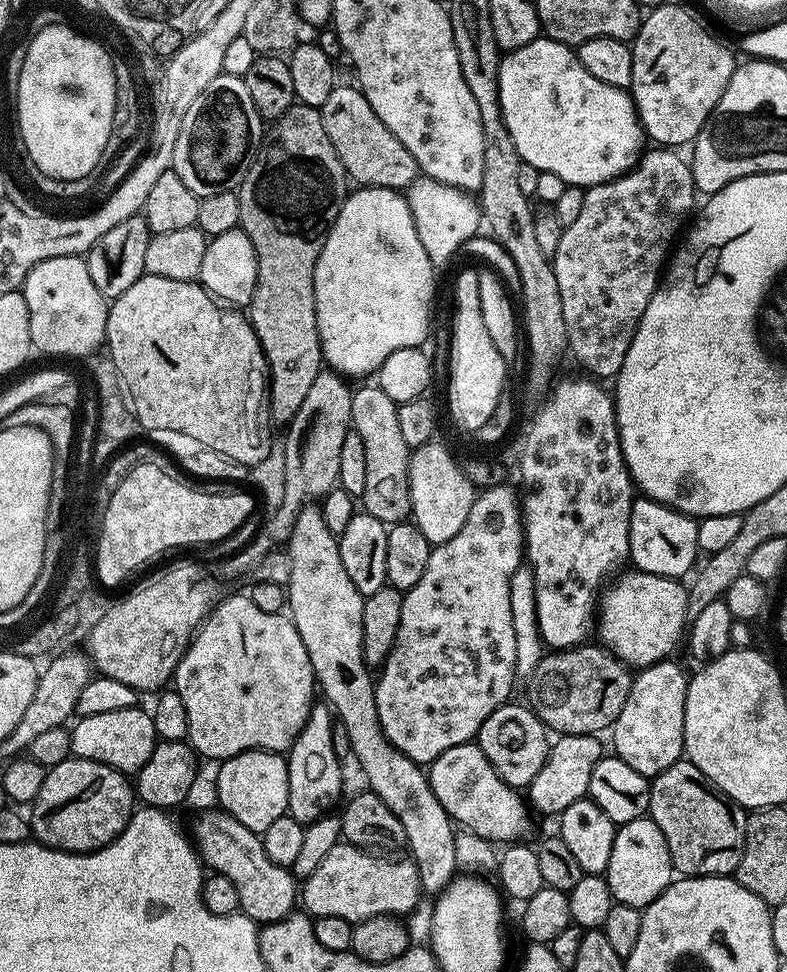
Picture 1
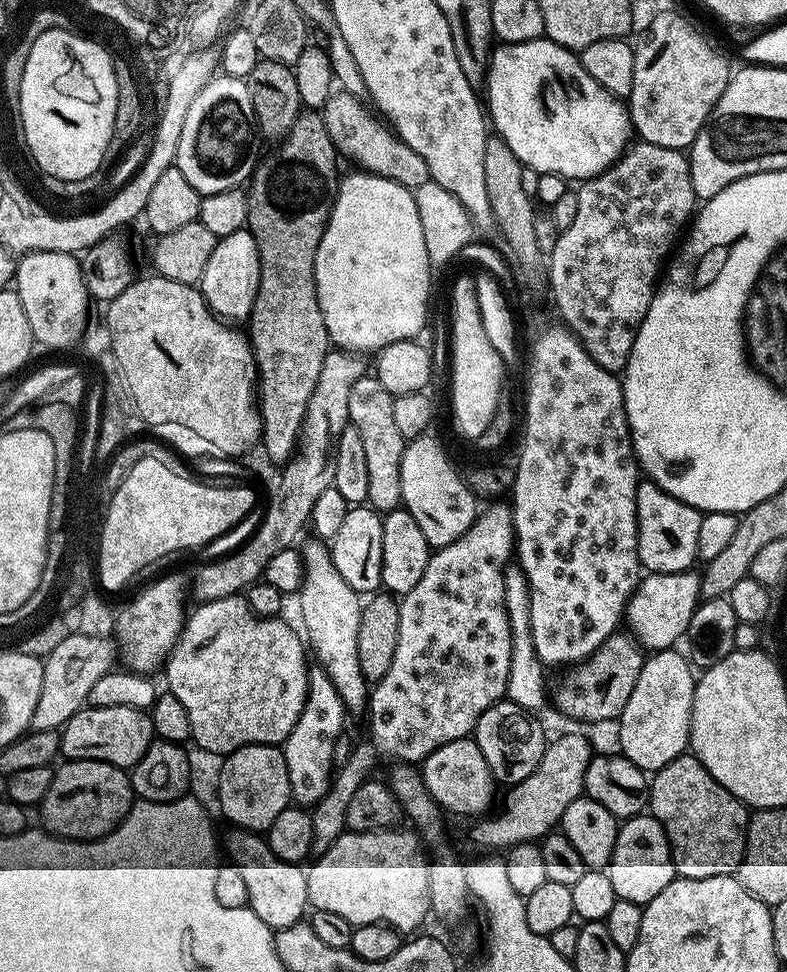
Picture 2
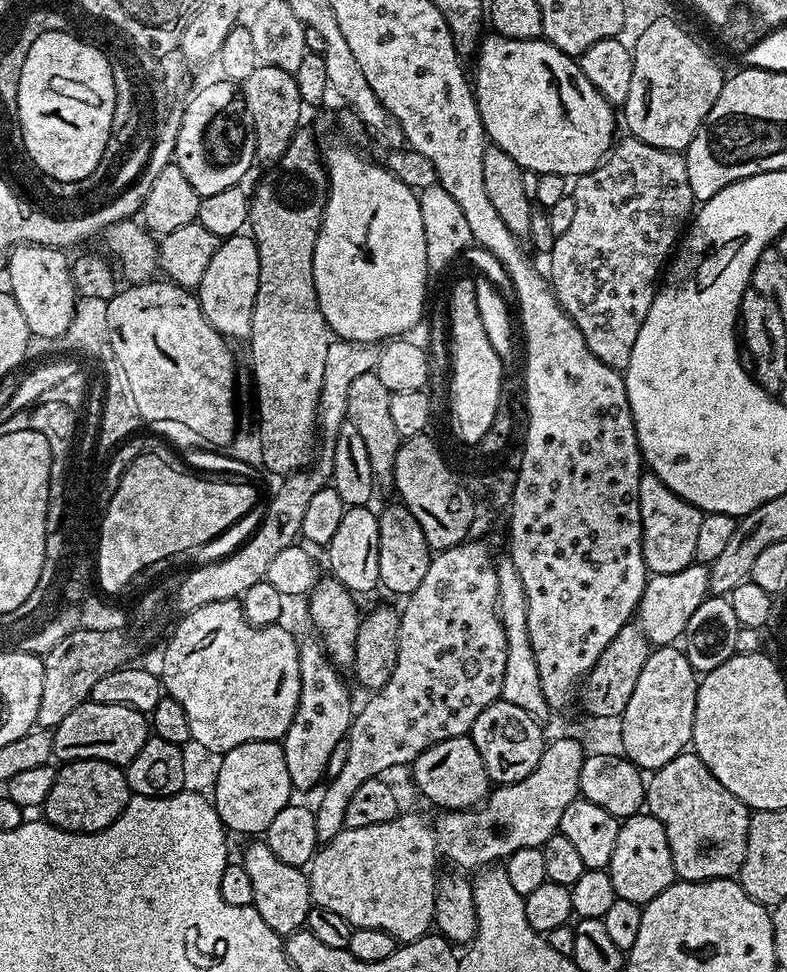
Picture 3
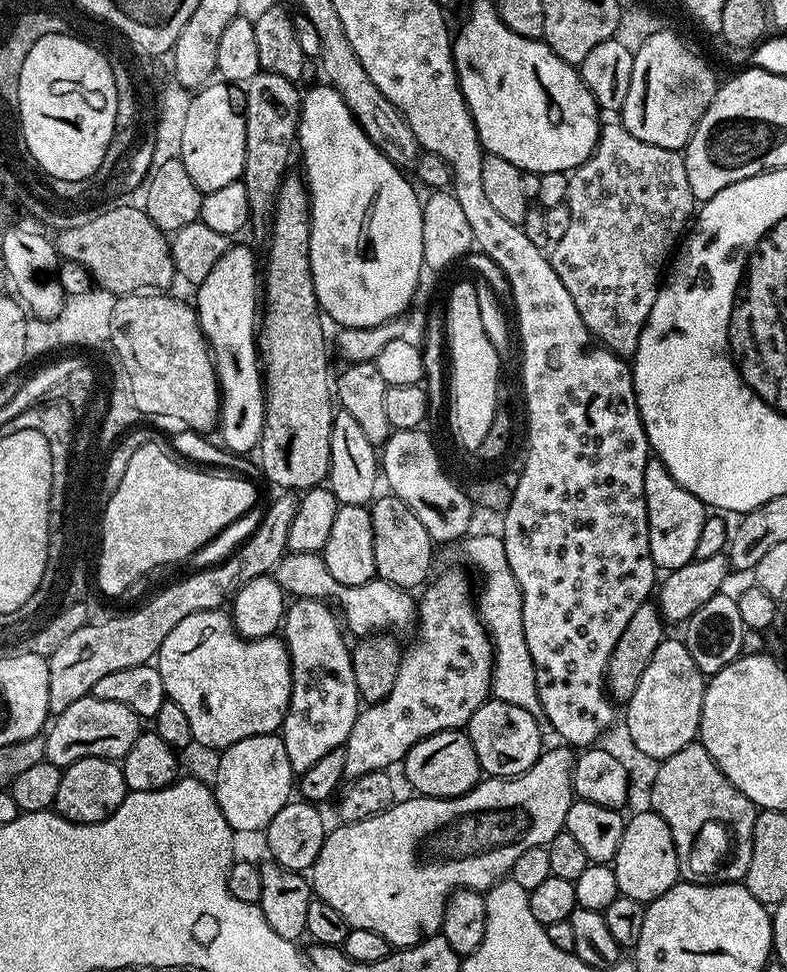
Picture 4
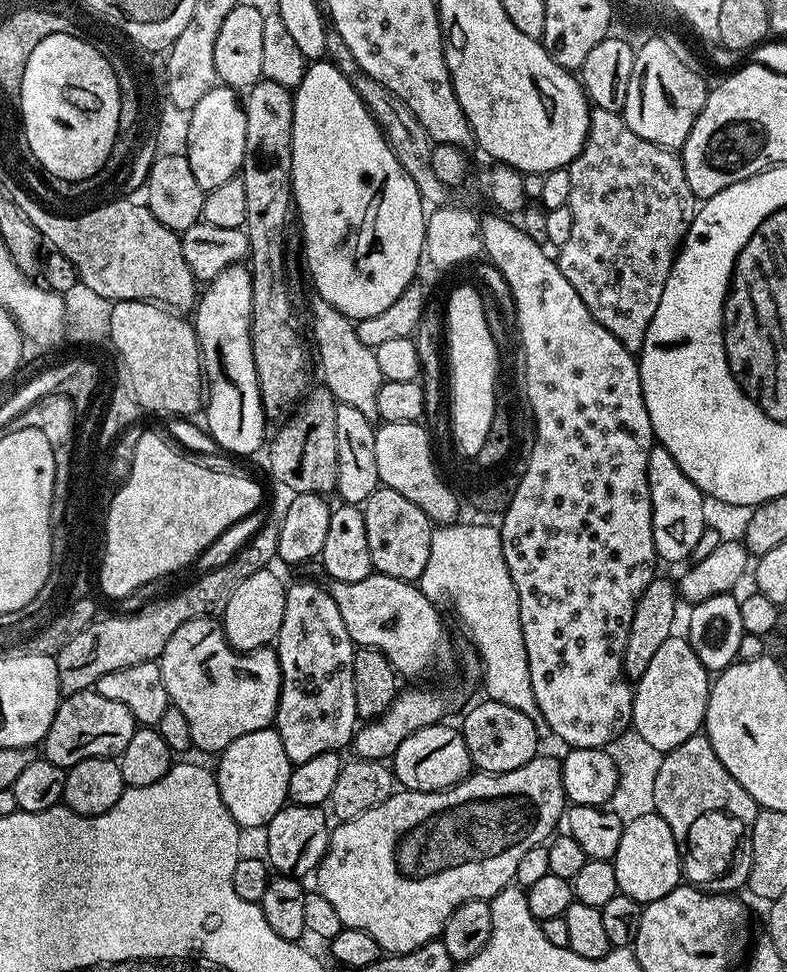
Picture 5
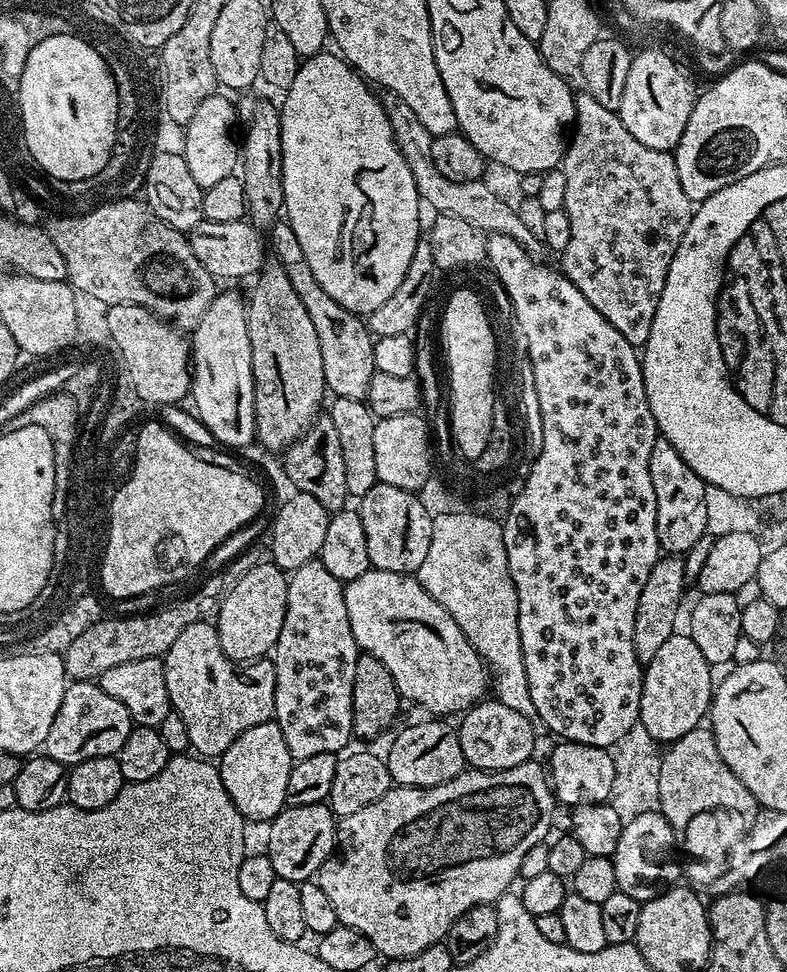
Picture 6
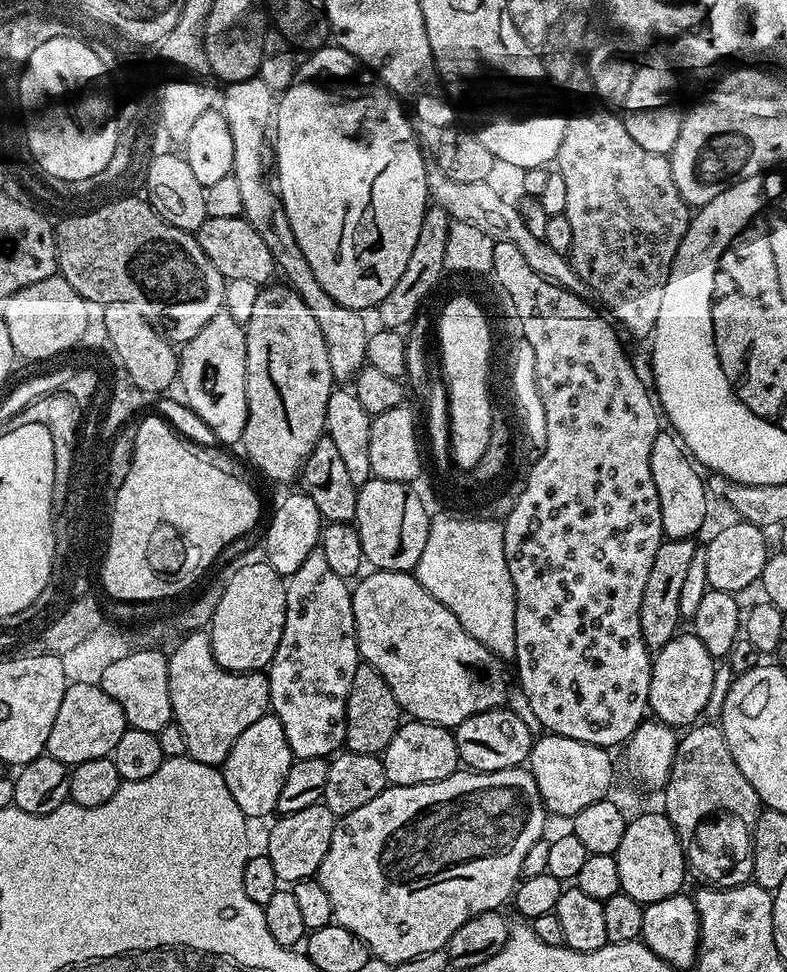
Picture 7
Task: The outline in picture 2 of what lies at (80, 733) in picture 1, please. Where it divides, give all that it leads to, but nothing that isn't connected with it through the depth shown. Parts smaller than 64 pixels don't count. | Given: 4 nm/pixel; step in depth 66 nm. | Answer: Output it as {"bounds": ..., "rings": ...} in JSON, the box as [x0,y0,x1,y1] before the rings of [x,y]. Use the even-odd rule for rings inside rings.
{"bounds":[60,706,154,770],"rings":[[[85,706],[74,713],[60,732],[60,756],[65,761],[97,760],[131,770],[144,757],[154,739],[152,717],[143,708],[130,706]]]}

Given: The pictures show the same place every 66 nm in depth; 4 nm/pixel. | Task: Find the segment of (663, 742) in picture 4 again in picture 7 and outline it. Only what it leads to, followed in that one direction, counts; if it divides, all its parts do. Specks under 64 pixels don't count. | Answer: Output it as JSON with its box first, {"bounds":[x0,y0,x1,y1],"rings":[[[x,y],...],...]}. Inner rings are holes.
{"bounds":[648,634,717,730],"rings":[[[677,634],[653,655],[648,712],[673,730],[692,726],[705,715],[707,699],[714,686],[717,665],[706,646],[694,634]]]}

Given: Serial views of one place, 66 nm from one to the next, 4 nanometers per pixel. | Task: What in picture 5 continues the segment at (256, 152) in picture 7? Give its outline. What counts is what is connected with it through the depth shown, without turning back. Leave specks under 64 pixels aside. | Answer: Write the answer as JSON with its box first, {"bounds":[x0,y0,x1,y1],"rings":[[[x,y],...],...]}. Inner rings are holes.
{"bounds":[312,295,384,421],"rings":[[[313,295],[312,299],[312,336],[316,339],[314,352],[320,355],[320,376],[323,387],[330,390],[337,404],[354,406],[362,410],[366,418],[375,421],[378,417],[378,390],[384,385],[382,370],[378,370],[378,358],[375,348],[366,346],[358,338],[355,323],[346,314],[334,310],[330,302],[321,296]]]}

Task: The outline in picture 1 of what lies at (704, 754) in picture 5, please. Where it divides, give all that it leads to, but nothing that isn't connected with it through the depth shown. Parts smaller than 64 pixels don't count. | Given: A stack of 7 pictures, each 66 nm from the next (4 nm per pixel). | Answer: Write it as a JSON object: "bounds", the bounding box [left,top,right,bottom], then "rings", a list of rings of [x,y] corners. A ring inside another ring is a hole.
{"bounds":[647,758,748,877],"rings":[[[681,758],[662,770],[651,781],[650,802],[647,815],[656,823],[658,830],[662,830],[666,838],[666,846],[670,846],[670,858],[673,869],[681,877],[689,876],[732,876],[737,866],[742,862],[742,850],[746,842],[746,818],[748,812],[725,798],[719,788],[698,770],[686,758]]]}

